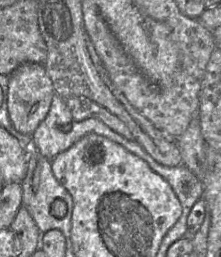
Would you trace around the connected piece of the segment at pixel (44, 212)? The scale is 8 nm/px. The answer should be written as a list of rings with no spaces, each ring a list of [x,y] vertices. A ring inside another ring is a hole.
[[[33,140],[25,145],[25,161],[27,164],[27,173],[21,182],[22,206],[26,208],[35,221],[39,233],[44,234],[51,229],[58,229],[63,233],[65,241],[68,241],[71,235],[73,211],[73,199],[71,194],[55,178],[53,172],[51,171],[51,161],[44,158],[38,152]],[[57,198],[64,200],[67,205],[66,215],[60,219],[53,217],[50,213],[50,205]]]

